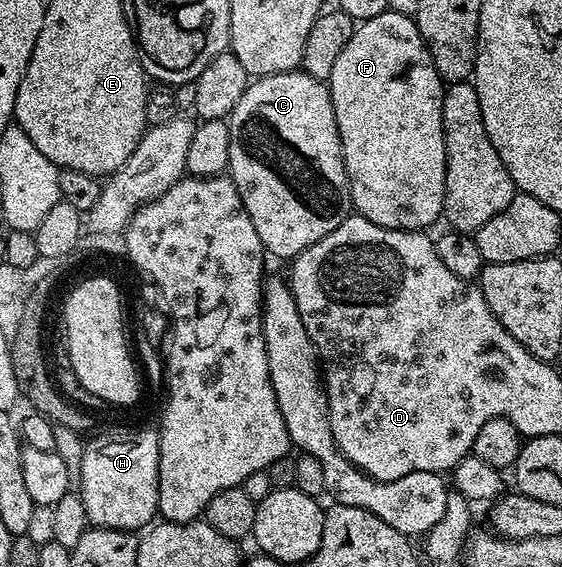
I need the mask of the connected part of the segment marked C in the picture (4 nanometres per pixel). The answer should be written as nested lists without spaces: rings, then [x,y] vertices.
[[[303,71],[277,73],[251,80],[240,95],[240,103],[228,118],[228,176],[236,183],[240,199],[260,235],[260,243],[271,258],[293,259],[312,247],[324,235],[336,231],[344,219],[351,216],[350,184],[342,158],[342,144],[332,111],[330,90],[325,80],[318,80]]]

